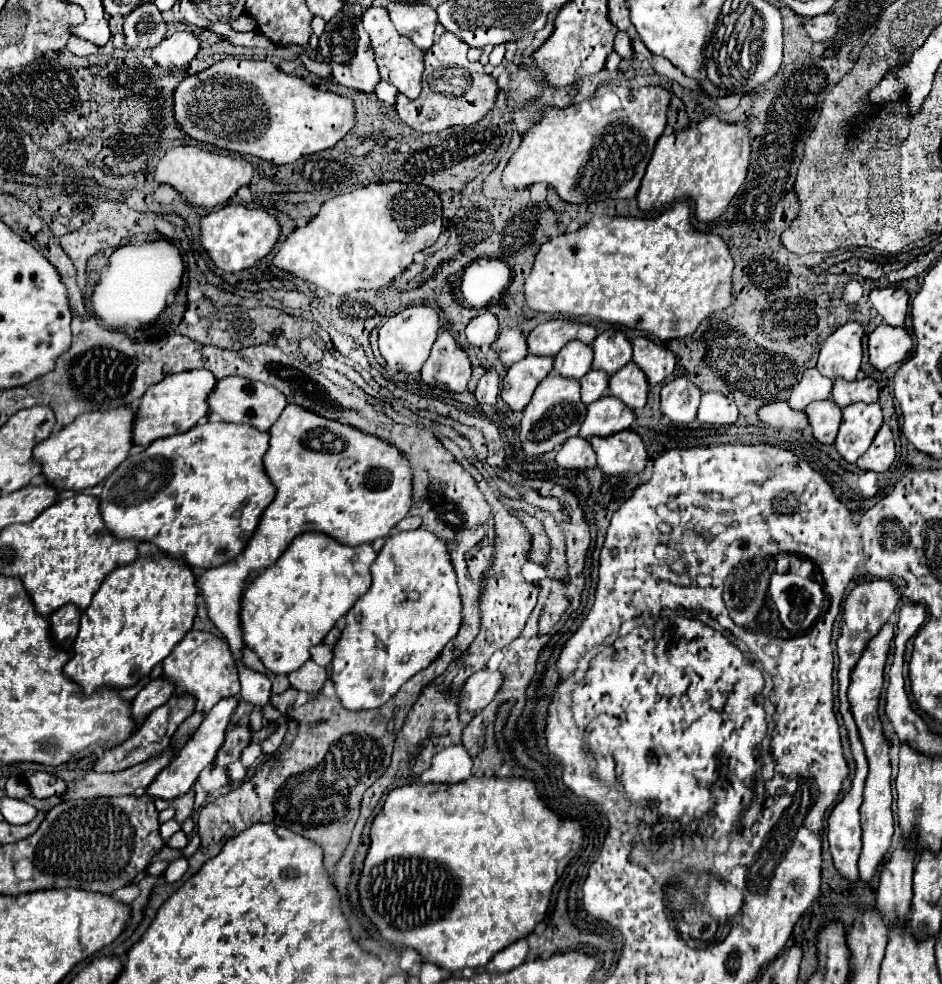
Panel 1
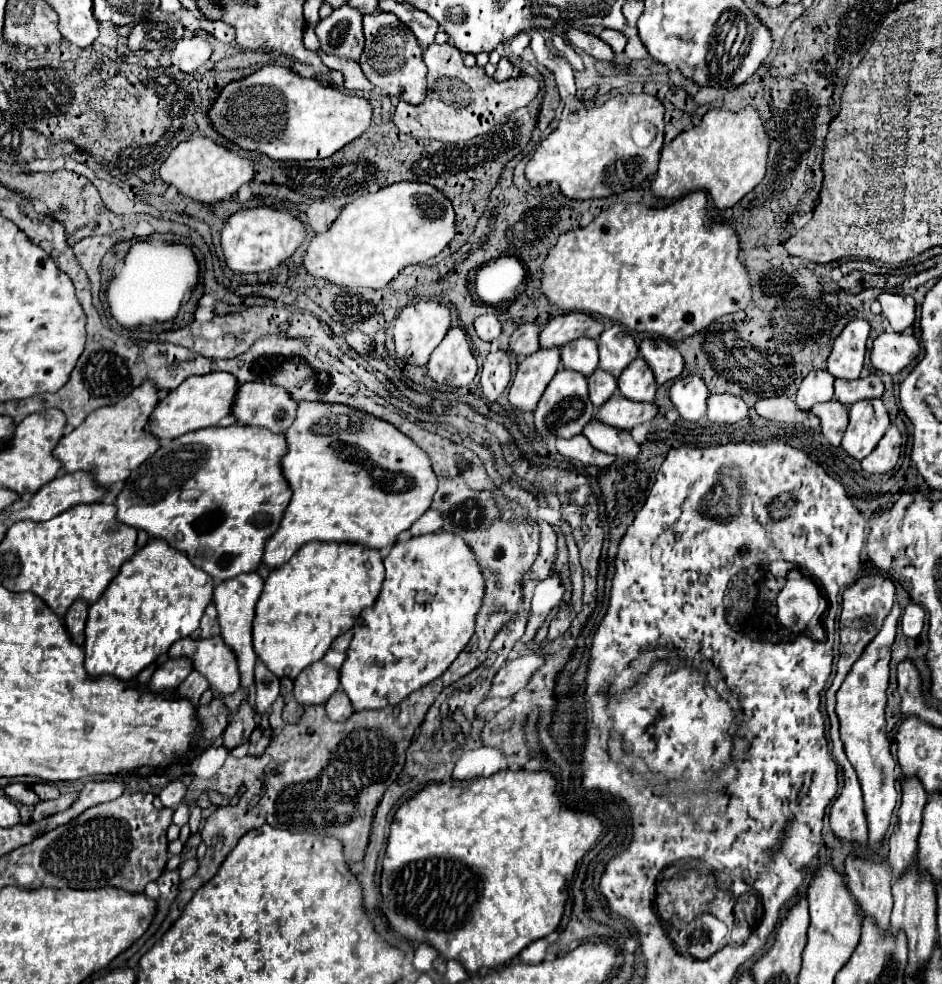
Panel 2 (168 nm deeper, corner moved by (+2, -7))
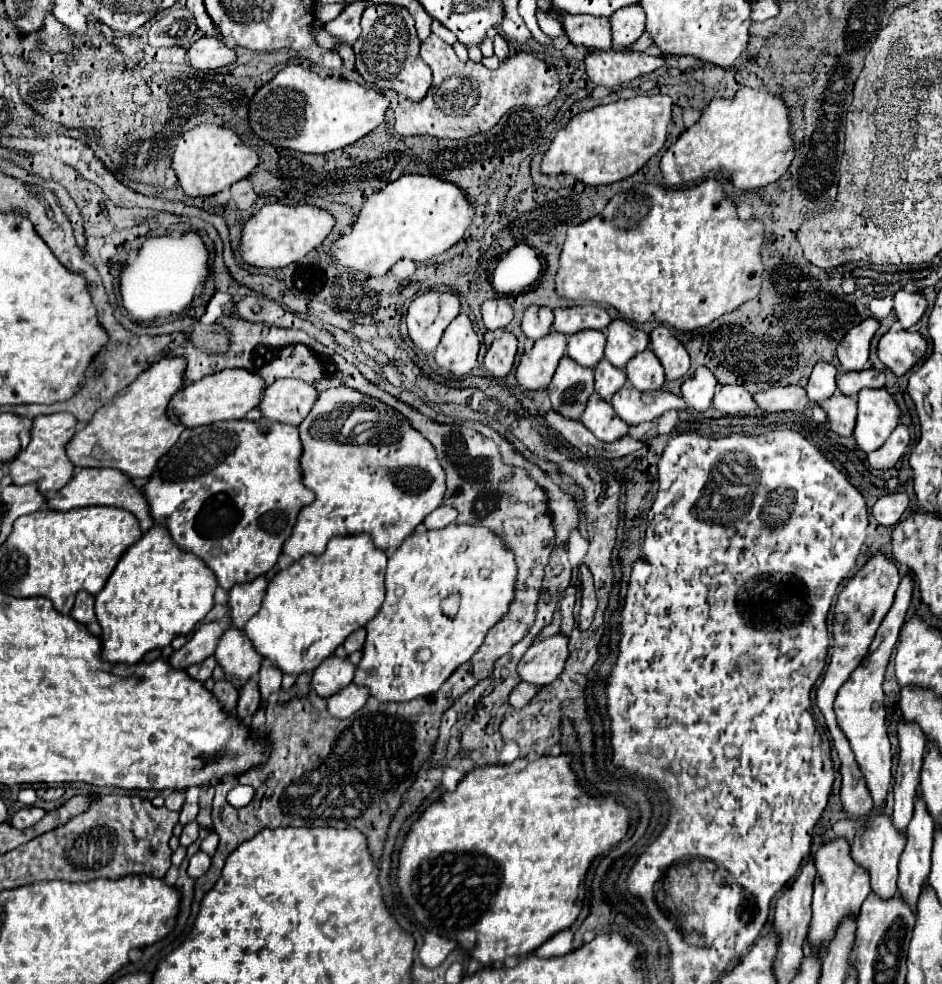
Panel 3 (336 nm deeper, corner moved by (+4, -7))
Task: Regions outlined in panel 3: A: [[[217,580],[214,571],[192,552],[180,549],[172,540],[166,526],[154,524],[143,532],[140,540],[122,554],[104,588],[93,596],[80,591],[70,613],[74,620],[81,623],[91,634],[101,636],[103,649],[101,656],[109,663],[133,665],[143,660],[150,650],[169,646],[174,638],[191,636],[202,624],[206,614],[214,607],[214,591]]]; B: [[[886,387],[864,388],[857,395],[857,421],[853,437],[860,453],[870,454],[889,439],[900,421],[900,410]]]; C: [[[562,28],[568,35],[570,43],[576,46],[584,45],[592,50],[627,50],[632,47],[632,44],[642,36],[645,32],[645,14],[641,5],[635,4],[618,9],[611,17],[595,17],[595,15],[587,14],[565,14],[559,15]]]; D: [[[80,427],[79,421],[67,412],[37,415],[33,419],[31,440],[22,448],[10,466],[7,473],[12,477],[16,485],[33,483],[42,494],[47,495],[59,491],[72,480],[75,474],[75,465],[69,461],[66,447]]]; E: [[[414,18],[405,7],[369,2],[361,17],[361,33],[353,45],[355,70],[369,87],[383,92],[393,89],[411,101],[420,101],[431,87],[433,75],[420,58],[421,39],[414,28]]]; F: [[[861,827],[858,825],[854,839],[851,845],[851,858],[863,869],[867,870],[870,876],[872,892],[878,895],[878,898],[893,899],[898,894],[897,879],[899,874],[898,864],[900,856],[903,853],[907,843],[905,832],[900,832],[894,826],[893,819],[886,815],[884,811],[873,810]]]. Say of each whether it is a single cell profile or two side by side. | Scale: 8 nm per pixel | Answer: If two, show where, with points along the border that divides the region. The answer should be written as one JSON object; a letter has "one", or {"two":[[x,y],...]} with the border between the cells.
{"A":{"two":[[95,596],[94,613],[97,623],[101,628],[101,635]]},"B":"one","C":{"two":[[609,17],[610,32],[612,47]]},"D":"one","E":"one","F":"one"}

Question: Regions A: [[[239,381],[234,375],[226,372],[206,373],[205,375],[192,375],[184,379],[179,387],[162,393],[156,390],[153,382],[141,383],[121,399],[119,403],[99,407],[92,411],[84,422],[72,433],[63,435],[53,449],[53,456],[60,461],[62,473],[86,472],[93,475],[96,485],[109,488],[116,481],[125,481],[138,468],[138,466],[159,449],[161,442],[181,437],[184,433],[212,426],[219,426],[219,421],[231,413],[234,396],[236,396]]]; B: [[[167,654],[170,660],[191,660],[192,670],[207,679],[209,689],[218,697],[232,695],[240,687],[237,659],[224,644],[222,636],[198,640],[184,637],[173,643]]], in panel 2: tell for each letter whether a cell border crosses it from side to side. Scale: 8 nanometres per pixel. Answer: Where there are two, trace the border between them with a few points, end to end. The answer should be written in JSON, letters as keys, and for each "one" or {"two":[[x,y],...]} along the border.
{"A":{"two":[[160,395],[155,403],[155,407],[144,423],[143,429],[161,441]]},"B":"one"}

